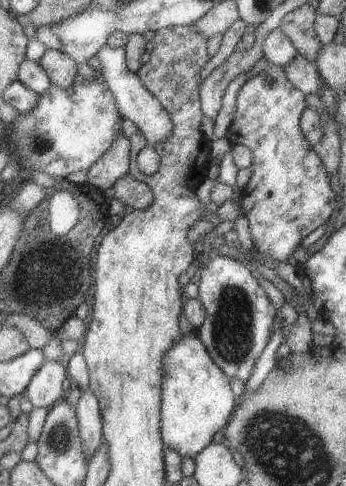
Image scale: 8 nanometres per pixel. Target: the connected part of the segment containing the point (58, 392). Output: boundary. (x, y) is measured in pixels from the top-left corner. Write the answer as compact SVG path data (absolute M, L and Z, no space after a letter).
M47 360L33 374L24 389L25 398L35 407L49 408L65 397L63 379L67 376L64 360Z

